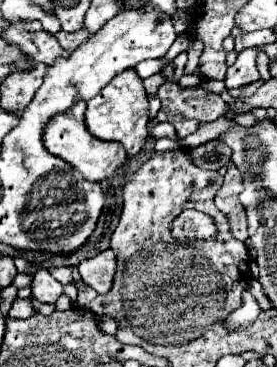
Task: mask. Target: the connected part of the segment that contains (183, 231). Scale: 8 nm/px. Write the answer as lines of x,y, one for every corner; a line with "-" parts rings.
185,210
173,222
173,236
177,240
197,240
213,238
217,234
215,222
197,210

